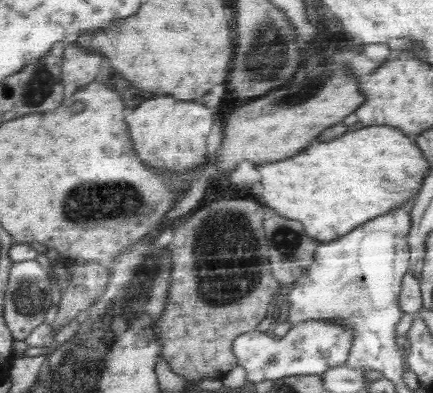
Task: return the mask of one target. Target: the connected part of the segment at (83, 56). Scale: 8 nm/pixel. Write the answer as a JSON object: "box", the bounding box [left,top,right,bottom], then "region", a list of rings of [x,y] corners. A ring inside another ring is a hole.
{"box":[63,44,105,94],"region":[[[71,44],[65,53],[63,64],[63,82],[69,88],[67,94],[79,92],[83,86],[97,80],[101,68],[103,68],[105,56],[103,54],[91,54],[83,48],[77,48]]]}

